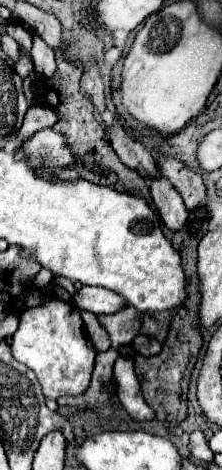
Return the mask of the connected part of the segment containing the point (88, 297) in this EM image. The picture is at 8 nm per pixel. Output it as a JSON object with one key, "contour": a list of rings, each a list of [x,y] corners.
{"contour":[[[81,287],[75,293],[73,303],[77,305],[77,309],[103,315],[103,313],[117,313],[125,301],[117,293],[103,287]]]}

